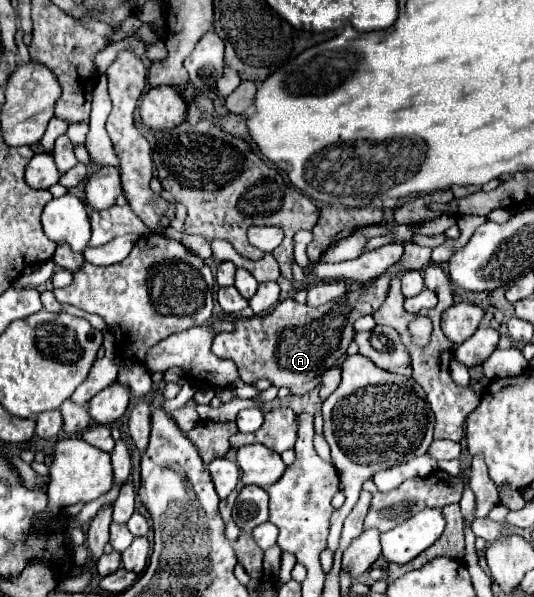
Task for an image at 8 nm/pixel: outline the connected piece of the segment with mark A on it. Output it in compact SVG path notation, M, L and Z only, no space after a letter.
M390 268L368 286L352 290L340 300L332 300L320 308L286 298L284 302L278 302L264 318L236 318L232 332L222 332L214 338L212 352L220 358L234 360L244 382L266 378L278 388L286 386L294 396L304 396L320 384L322 372L344 356L348 344L352 342L356 318L372 314L380 308L384 296L388 294L390 280L396 276L396 268Z

